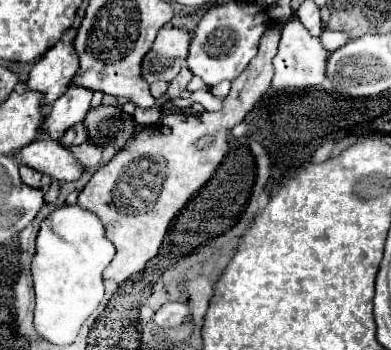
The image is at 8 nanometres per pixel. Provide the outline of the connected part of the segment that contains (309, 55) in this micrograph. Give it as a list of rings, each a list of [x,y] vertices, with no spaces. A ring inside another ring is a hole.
[[[293,16],[289,22],[283,24],[279,52],[273,58],[275,76],[273,76],[271,88],[277,92],[291,92],[291,90],[305,90],[305,88],[319,86],[325,80],[327,56],[329,56],[329,52],[321,46],[319,38],[311,36],[307,32],[307,28],[301,24],[301,20],[297,16]]]

